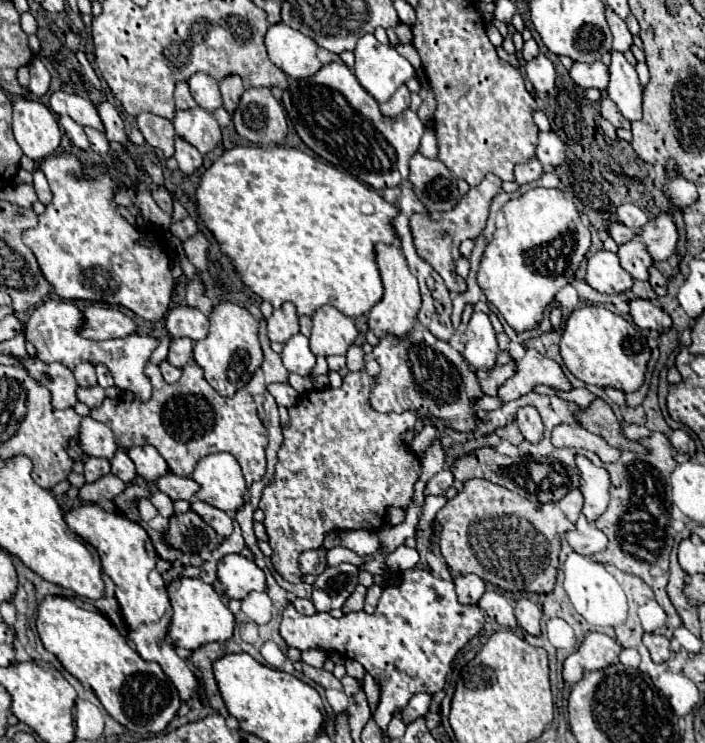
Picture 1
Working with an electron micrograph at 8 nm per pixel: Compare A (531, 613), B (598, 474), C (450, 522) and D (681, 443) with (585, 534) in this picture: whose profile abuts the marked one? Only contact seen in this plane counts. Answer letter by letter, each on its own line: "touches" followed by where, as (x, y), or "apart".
A: apart
B: touches (587, 518)
C: touches (568, 529)
D: apart

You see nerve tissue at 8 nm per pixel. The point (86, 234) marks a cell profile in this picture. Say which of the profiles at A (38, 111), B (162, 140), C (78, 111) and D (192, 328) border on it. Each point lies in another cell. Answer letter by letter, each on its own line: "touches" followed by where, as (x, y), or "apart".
A: touches (48, 156)
B: apart
C: apart
D: touches (167, 311)

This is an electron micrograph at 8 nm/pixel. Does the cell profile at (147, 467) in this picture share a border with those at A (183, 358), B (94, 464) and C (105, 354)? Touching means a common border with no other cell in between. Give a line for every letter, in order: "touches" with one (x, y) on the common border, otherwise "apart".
A: apart
B: apart
C: apart

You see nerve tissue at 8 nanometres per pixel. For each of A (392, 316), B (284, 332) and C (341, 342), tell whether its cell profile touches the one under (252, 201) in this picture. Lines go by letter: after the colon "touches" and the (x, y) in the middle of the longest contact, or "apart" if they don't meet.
A: touches (379, 270)
B: touches (291, 303)
C: touches (333, 307)

